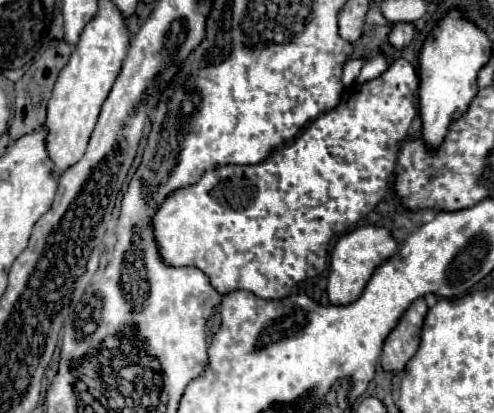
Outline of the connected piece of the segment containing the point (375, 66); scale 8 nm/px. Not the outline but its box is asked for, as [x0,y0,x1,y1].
[357,55,387,83]

